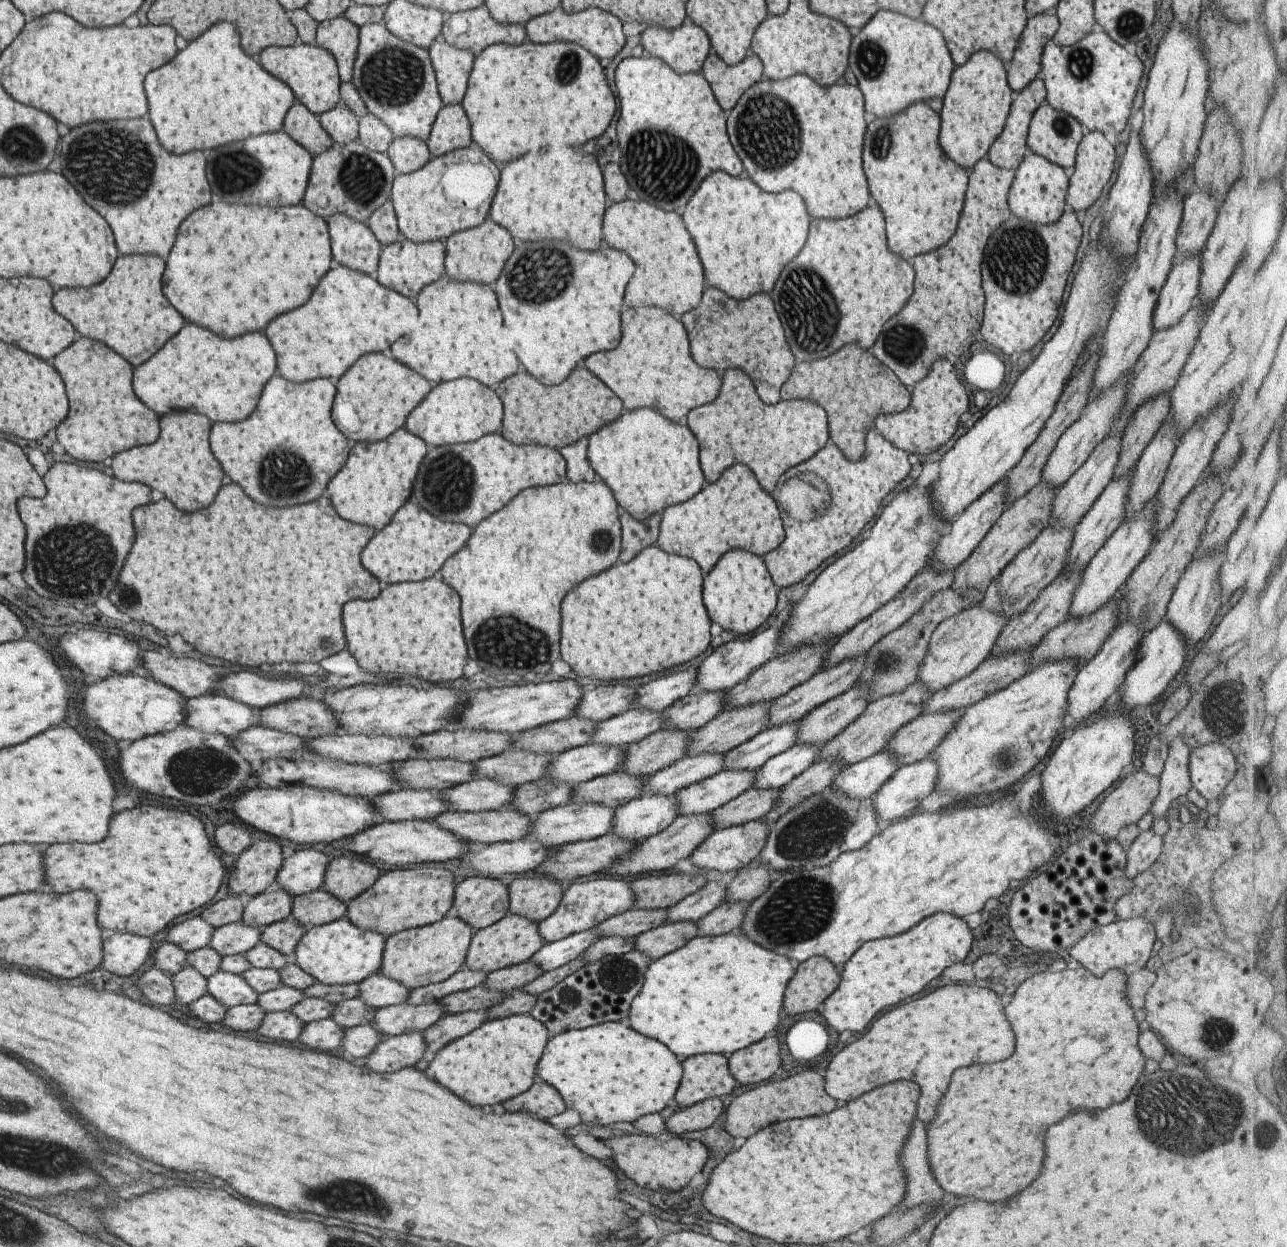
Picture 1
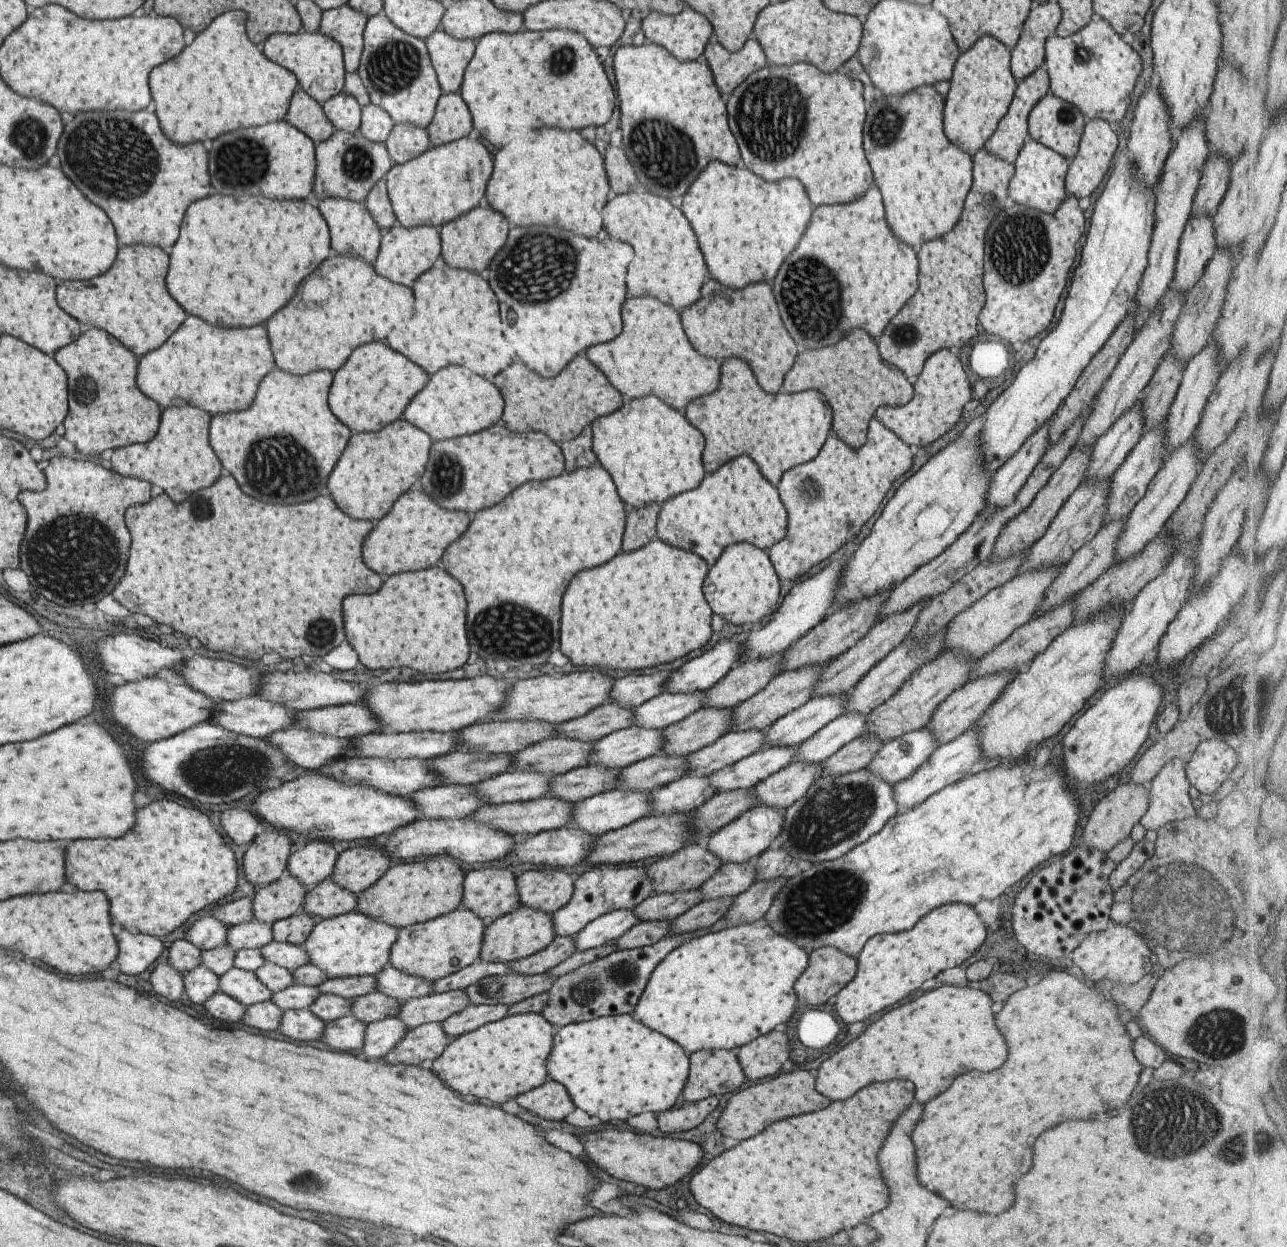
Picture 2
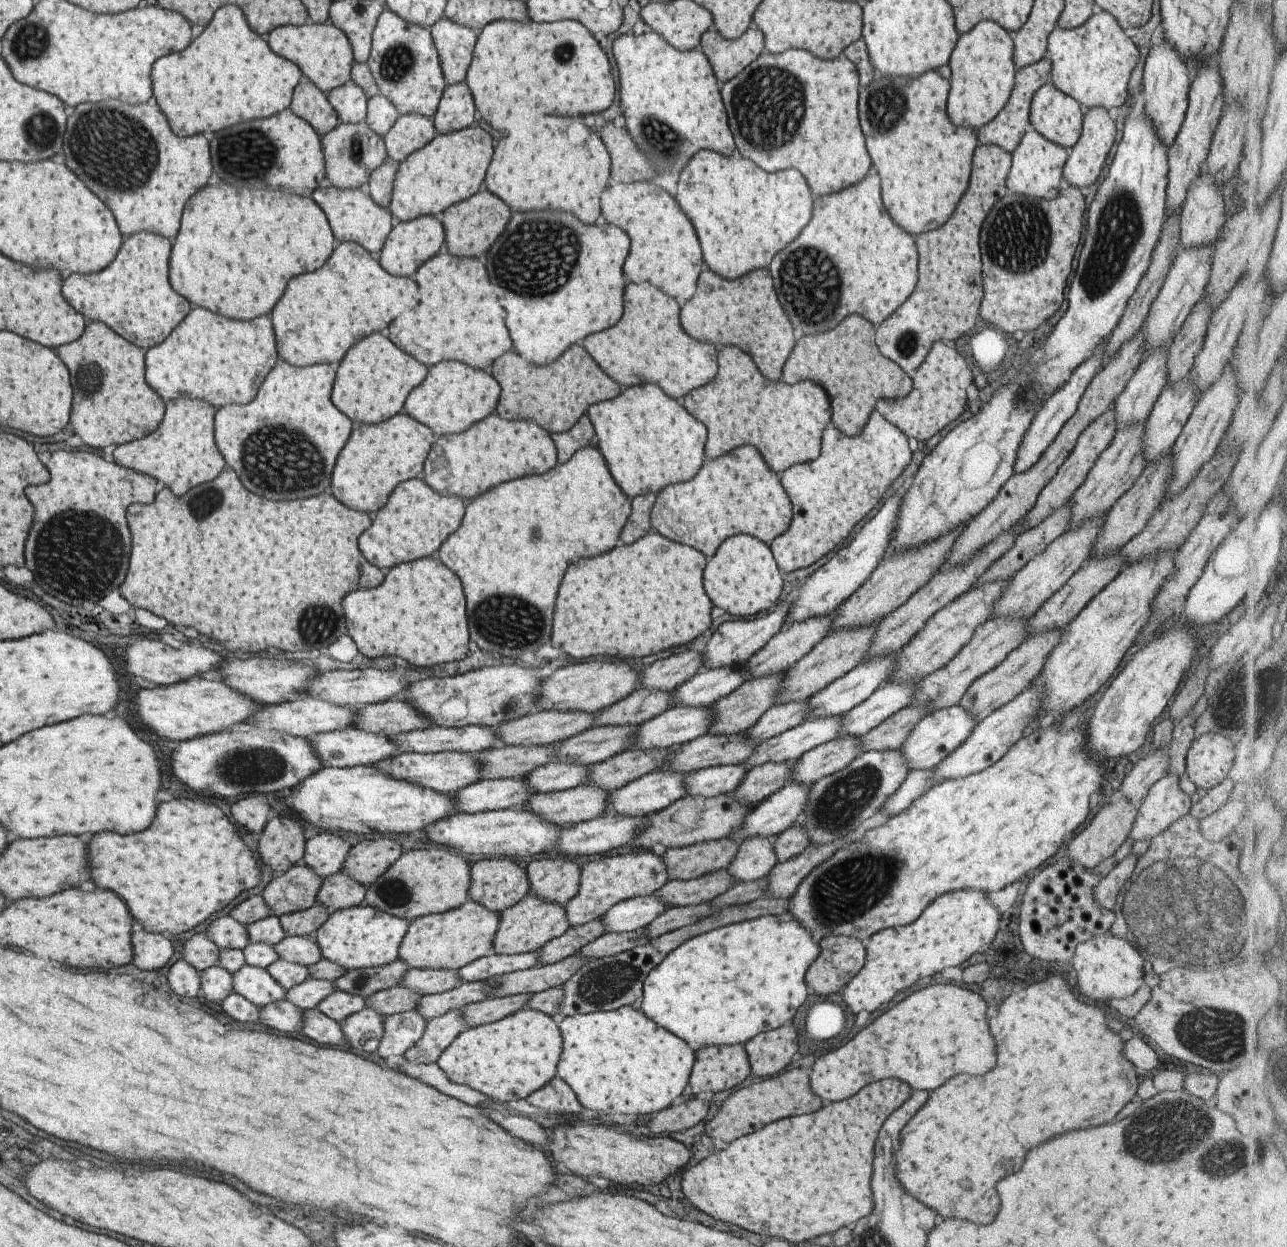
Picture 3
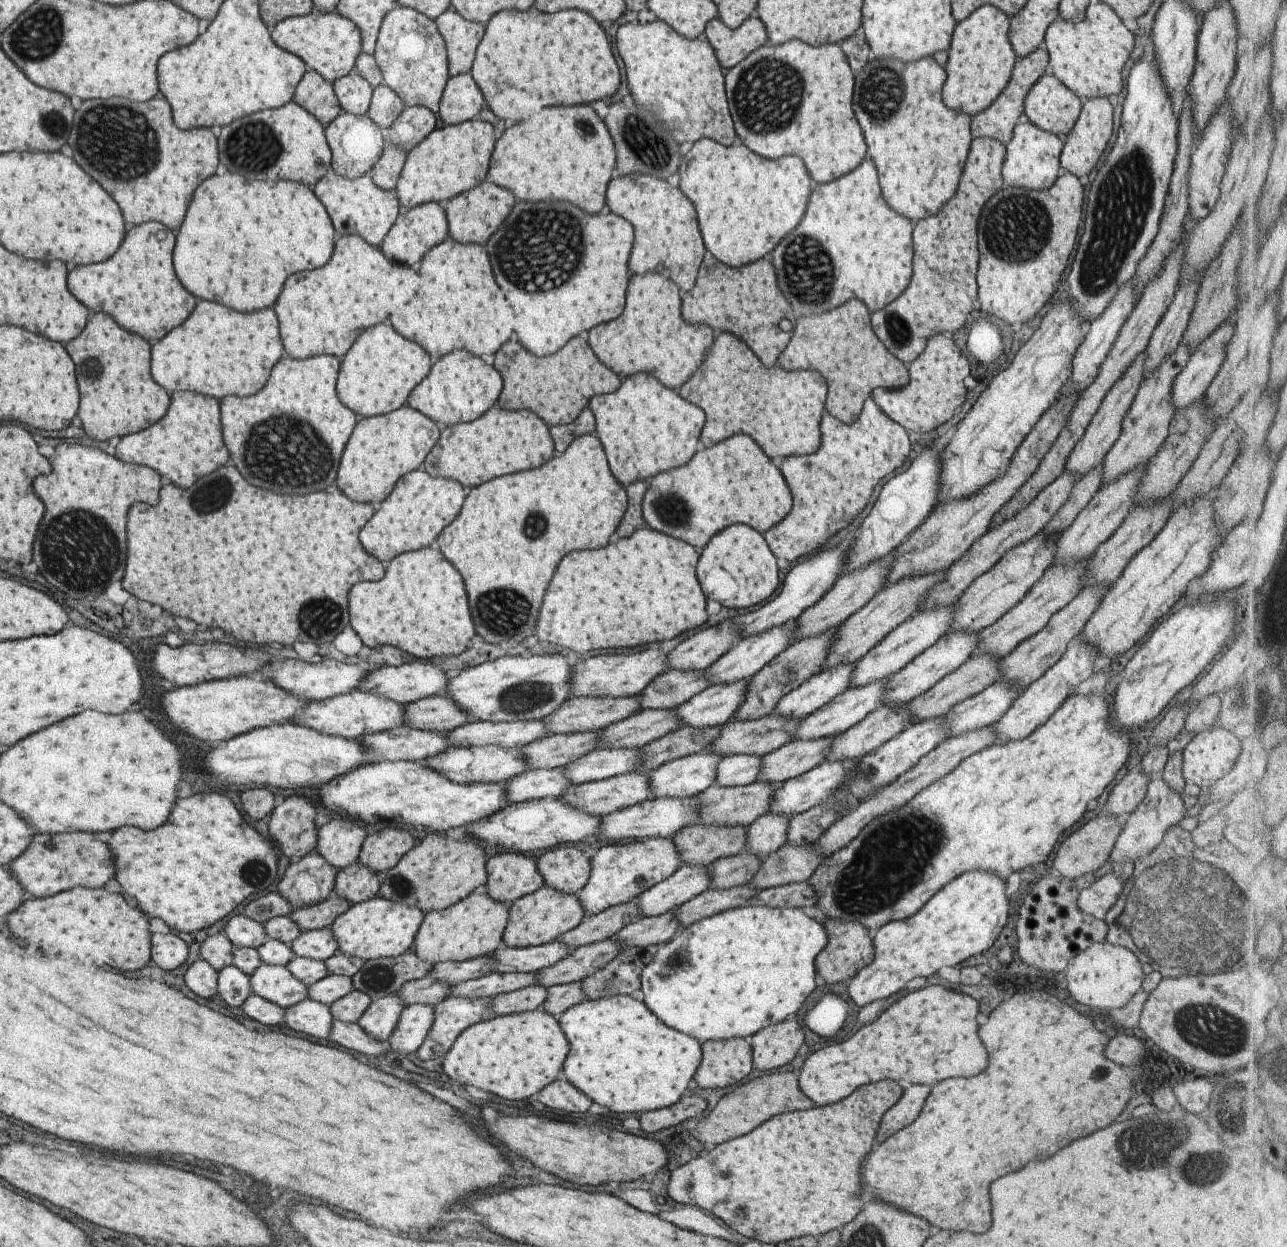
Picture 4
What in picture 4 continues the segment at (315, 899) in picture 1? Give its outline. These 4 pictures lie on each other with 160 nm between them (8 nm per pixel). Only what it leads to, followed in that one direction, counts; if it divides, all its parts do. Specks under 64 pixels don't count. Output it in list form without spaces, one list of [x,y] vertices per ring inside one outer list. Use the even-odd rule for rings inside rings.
[[[355,862],[345,869],[337,870],[332,894],[339,895],[354,905],[377,896],[379,879],[379,875]]]

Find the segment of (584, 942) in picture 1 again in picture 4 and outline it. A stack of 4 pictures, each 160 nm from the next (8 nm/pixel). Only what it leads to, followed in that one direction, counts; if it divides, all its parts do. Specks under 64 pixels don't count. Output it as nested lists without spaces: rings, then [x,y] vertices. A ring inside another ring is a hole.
[[[681,864],[670,877],[634,896],[632,902],[637,907],[637,917],[656,917],[671,912],[707,889],[708,884],[706,867]]]

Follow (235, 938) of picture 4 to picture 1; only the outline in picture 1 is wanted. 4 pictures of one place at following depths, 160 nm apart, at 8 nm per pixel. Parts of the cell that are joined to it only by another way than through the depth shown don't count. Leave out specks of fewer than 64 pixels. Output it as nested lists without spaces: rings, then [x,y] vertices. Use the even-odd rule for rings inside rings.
[[[200,916],[187,918],[181,922],[173,922],[163,940],[175,944],[177,948],[181,948],[183,952],[188,953],[208,946],[213,929]]]

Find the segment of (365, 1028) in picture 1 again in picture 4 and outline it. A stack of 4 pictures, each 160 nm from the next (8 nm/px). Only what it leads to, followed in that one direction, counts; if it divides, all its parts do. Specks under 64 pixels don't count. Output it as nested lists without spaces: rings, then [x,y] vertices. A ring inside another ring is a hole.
[[[419,1003],[403,1007],[397,1025],[387,1038],[389,1050],[403,1056],[415,1052],[428,1034],[433,1018],[432,1008]]]

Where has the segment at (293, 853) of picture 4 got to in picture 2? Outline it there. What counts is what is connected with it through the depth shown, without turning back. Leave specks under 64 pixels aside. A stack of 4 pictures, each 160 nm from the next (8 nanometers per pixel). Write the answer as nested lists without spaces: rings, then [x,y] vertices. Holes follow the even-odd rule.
[[[263,826],[249,842],[241,858],[244,877],[254,886],[271,884],[285,871],[289,852],[289,840],[281,829],[271,830],[269,826]]]

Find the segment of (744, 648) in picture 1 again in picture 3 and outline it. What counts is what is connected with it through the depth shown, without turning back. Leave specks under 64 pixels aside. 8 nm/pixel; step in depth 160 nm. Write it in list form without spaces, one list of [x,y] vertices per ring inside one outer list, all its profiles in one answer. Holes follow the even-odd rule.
[[[899,490],[892,495],[879,508],[879,511],[866,520],[861,530],[853,534],[850,543],[840,548],[825,562],[819,566],[805,581],[804,586],[798,590],[794,600],[790,600],[786,610],[786,618],[783,627],[791,623],[798,623],[811,617],[827,617],[852,593],[859,588],[859,585],[867,578],[868,574],[884,558],[885,550],[888,548],[890,534],[894,529],[896,514],[902,492]]]

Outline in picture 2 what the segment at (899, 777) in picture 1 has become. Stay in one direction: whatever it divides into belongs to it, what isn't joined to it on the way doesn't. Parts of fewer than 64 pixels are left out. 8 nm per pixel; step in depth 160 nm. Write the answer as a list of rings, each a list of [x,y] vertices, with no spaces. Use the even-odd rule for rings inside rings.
[[[976,727],[969,728],[953,740],[937,746],[908,778],[892,784],[892,800],[895,801],[896,806],[913,808],[928,796],[963,778],[972,764],[984,758],[978,748],[978,734]]]

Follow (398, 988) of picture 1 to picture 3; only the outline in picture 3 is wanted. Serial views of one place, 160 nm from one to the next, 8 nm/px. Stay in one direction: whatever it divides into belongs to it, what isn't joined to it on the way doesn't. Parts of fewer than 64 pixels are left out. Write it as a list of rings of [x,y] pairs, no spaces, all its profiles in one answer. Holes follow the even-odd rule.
[[[409,967],[406,973],[403,973],[399,985],[420,996],[451,990],[459,986],[459,982],[460,980],[457,978],[456,971],[453,969],[433,970]]]

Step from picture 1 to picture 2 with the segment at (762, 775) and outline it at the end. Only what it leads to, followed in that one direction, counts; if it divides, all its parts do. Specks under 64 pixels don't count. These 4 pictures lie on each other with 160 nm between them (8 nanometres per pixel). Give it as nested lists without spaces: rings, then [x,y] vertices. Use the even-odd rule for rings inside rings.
[[[849,713],[828,722],[813,736],[806,738],[798,745],[790,764],[797,761],[800,763],[821,763],[838,748],[862,734],[866,716]]]

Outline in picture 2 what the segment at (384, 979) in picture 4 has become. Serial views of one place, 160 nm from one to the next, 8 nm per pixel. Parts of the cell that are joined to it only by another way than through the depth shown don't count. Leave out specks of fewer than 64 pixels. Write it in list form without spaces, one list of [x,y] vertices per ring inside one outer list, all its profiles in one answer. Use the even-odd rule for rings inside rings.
[[[374,975],[362,977],[327,978],[316,986],[319,994],[335,995],[345,1000],[364,995],[375,990]]]

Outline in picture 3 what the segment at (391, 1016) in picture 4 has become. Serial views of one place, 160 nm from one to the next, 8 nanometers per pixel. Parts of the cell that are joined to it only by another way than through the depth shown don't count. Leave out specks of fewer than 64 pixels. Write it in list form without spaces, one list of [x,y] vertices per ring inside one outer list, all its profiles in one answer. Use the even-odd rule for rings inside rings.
[[[363,1007],[340,1020],[344,1042],[359,1052],[375,1052],[382,1034],[383,1017],[369,1007]]]

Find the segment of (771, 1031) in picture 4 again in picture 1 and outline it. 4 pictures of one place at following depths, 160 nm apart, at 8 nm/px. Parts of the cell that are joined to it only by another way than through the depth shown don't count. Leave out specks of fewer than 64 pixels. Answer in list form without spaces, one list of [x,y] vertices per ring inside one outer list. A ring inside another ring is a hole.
[[[771,1036],[736,1050],[727,1058],[729,1072],[738,1086],[751,1086],[779,1074],[775,1072],[779,1066],[779,1048]]]

